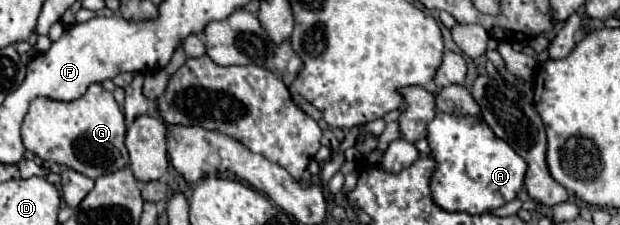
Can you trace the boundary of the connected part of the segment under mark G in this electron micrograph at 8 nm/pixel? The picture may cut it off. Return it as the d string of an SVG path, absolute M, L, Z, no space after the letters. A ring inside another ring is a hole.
M90 85L80 99L70 103L50 101L44 97L34 99L22 123L22 141L28 151L38 155L42 161L66 165L90 179L126 167L128 151L124 147L124 137L124 115L112 93L102 85Z

